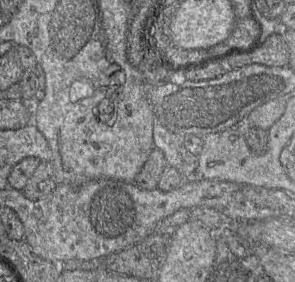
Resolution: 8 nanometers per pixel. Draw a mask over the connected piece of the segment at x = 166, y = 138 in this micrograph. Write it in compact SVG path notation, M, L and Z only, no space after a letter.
M154 117L153 142L154 147L164 154L167 165L174 167L182 174L182 161L187 150L184 147L184 136L169 131Z

